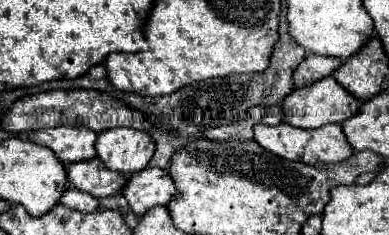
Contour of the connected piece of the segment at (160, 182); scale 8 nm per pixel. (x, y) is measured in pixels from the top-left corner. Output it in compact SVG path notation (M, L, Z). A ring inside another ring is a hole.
M148 166L130 176L122 194L130 202L132 212L142 216L154 206L166 206L174 196L178 196L178 190L166 170Z

